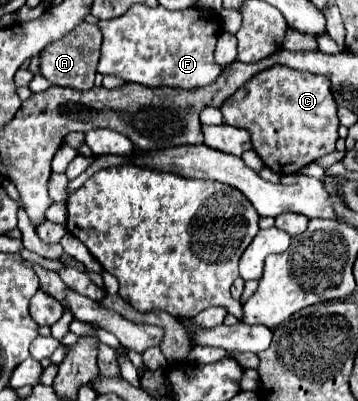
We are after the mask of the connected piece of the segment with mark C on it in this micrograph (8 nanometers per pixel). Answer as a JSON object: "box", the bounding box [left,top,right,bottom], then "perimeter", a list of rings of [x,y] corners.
{"box":[221,64,339,176],"perimeter":[[[283,64],[257,72],[221,106],[221,112],[225,124],[251,132],[253,150],[267,168],[281,176],[295,174],[303,166],[333,152],[339,138],[337,102],[331,92],[330,80]]]}

